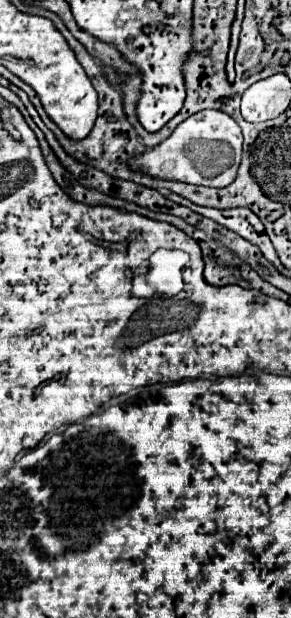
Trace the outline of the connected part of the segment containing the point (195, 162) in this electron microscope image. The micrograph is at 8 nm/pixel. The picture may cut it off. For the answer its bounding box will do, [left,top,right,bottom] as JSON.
[132,109,242,187]

